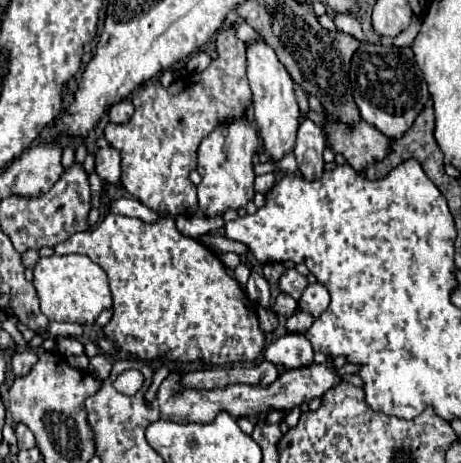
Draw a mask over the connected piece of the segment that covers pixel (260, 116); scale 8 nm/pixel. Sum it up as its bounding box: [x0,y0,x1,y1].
[247,42,299,160]

